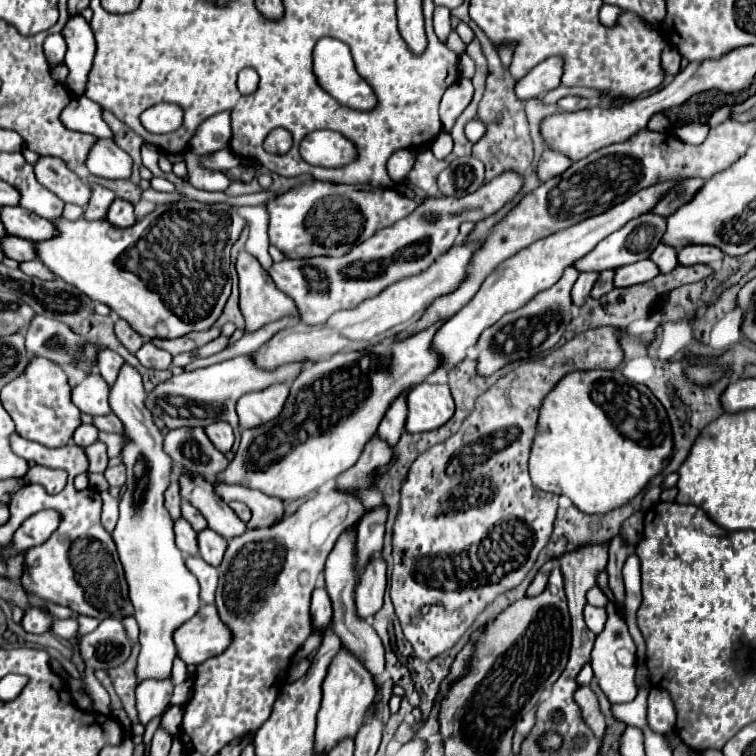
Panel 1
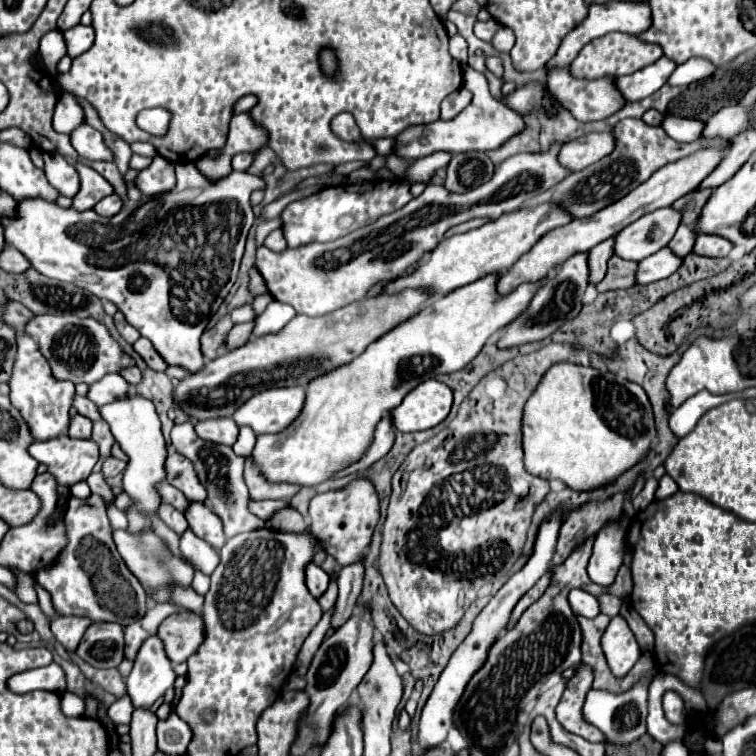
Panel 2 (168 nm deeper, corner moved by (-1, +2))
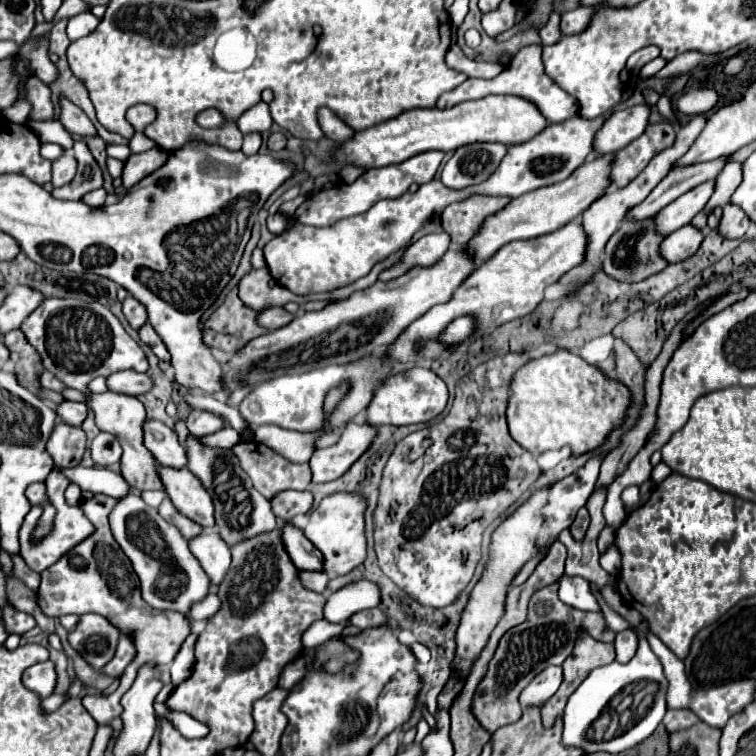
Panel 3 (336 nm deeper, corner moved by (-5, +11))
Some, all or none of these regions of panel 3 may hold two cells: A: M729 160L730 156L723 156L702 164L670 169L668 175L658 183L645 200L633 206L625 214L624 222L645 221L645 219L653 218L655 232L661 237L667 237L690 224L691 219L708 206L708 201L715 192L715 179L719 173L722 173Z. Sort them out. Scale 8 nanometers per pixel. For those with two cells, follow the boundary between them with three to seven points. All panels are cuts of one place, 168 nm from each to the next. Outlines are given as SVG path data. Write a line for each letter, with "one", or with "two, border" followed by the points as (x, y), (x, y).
A: two, border (714, 180), (707, 180), (687, 190), (663, 206), (653, 217)

